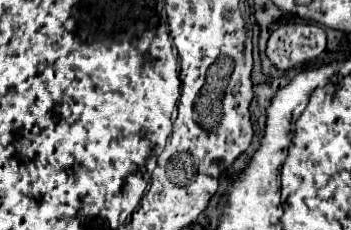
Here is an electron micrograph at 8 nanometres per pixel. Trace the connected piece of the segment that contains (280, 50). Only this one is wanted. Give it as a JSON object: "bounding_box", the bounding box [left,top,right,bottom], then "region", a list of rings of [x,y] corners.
{"bounding_box":[267,24,325,72],"region":[[[285,24],[279,26],[267,42],[267,58],[271,64],[287,72],[299,64],[315,60],[325,50],[325,32],[317,24]]]}

